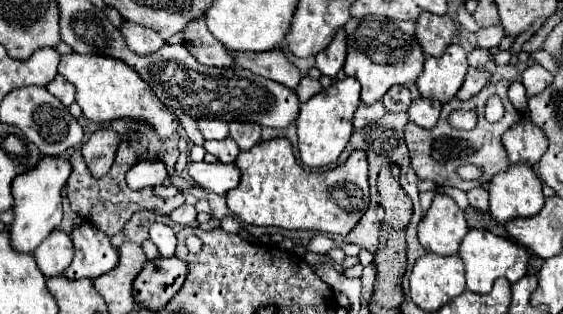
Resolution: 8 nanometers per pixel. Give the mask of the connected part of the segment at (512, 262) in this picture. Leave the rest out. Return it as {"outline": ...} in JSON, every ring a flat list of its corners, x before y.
{"outline":[[469,230,459,246,459,256,465,262,467,290,477,294,487,294,499,276,505,276,509,282,517,282,527,274,527,250,521,244,495,236,487,230]]}

